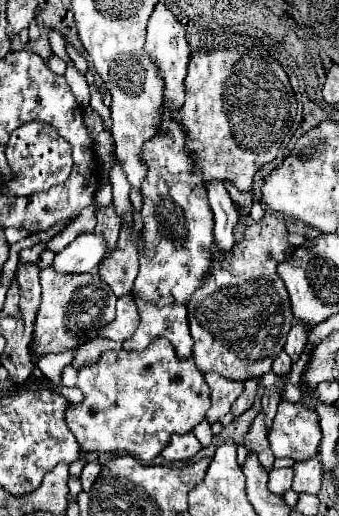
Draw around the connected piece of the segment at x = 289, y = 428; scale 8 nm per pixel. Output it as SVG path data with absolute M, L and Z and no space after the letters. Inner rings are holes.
M280 402L268 440L278 458L292 458L296 462L314 458L322 440L316 410L304 408L300 402Z

